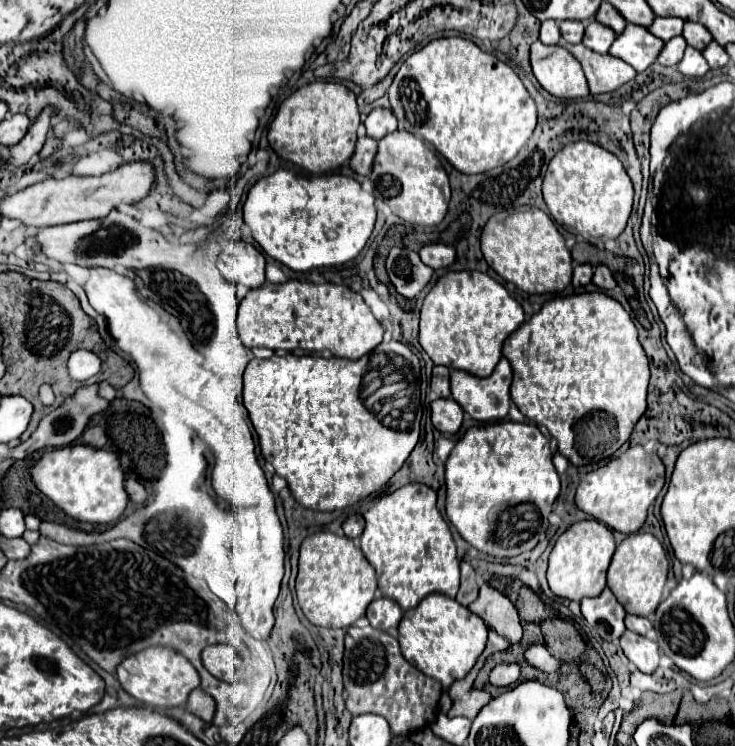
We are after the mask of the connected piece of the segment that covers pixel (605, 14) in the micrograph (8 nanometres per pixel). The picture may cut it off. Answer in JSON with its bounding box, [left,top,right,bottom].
[595,2,627,34]

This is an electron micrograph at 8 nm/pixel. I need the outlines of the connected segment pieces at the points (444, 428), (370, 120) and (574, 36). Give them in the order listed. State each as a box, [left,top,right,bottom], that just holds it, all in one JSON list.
[[431,398,463,434],[363,108,397,140],[559,22,583,44]]

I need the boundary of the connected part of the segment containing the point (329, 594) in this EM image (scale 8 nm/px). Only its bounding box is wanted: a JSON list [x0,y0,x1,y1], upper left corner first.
[295,532,375,628]

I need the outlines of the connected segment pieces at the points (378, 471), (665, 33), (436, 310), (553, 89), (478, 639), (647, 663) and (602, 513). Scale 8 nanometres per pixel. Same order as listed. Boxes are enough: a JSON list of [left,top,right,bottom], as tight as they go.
[[242,354,421,510],[649,18,683,42],[419,272,523,376],[531,40,587,98],[399,594,487,714],[621,630,659,674],[575,446,665,534]]

